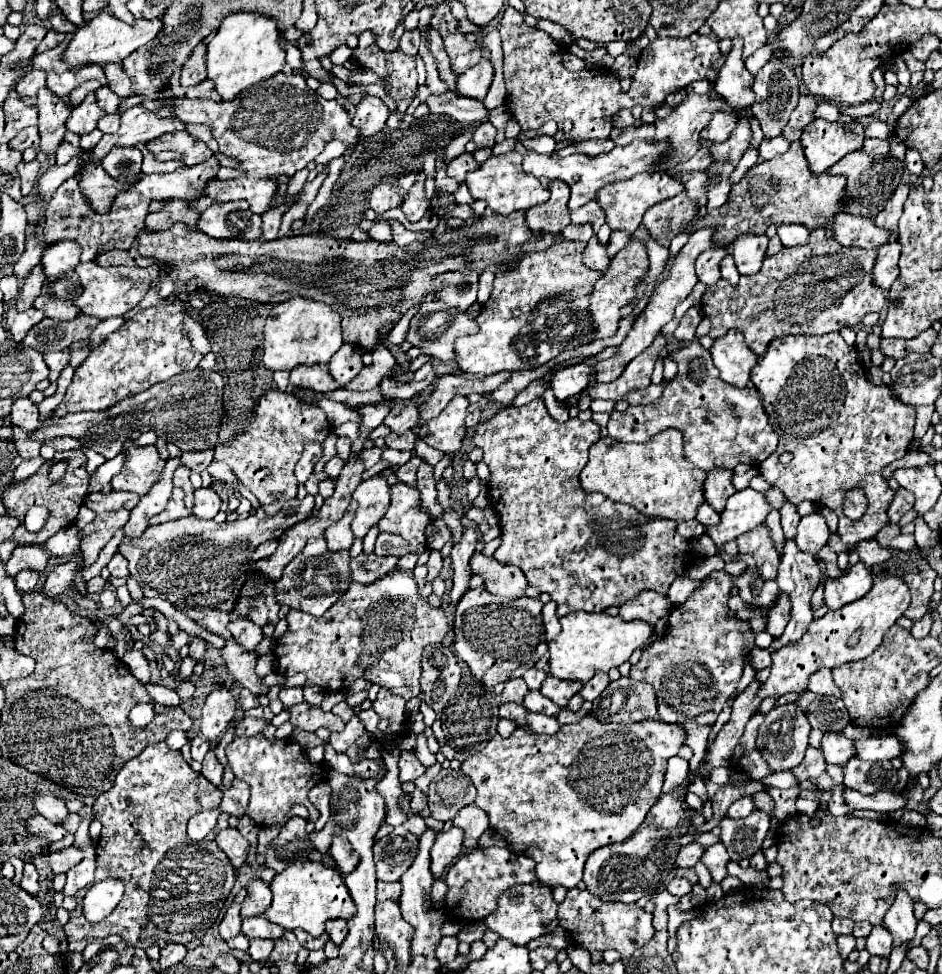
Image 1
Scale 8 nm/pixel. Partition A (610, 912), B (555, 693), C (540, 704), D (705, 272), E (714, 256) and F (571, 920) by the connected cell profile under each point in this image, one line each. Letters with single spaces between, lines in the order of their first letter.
A F
B
C
D E

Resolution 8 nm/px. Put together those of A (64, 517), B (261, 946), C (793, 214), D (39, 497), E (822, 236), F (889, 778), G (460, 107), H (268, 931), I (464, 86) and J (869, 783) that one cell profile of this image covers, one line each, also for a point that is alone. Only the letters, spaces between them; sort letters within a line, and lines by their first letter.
A D
B
C
E
F J
G
H
I

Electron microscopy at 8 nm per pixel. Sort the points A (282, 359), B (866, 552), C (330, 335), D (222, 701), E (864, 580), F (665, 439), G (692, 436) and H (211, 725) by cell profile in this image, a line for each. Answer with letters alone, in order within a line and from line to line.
A C
B
D H
E
F
G

